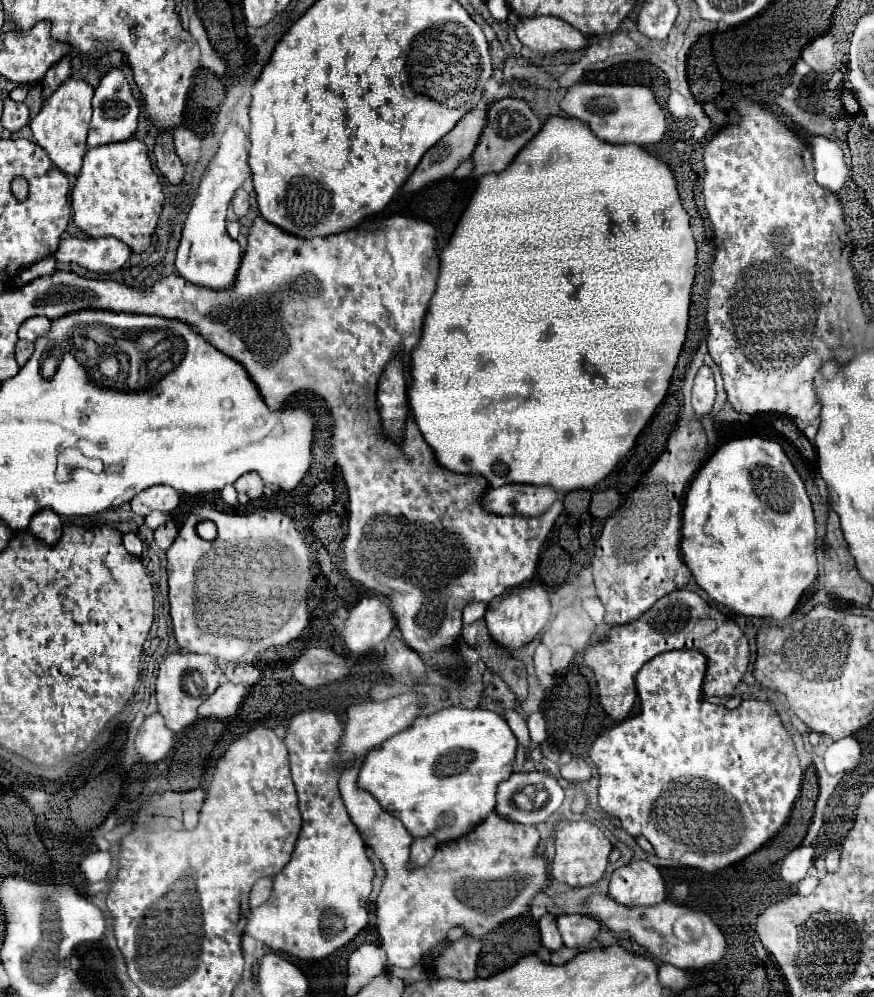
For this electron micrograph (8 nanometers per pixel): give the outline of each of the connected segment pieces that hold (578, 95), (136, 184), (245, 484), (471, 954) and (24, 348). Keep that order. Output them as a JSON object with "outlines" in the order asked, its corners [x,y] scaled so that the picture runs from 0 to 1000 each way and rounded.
{"outlines":[[[[657,84],[641,102],[650,116],[675,124],[677,132],[698,144],[748,144],[762,130],[762,118],[739,86],[700,86],[700,84]]],[[[149,138],[135,144],[119,144],[96,154],[94,171],[82,189],[82,211],[85,225],[105,239],[130,237],[153,253],[165,253],[172,249],[185,205],[185,187],[172,169],[169,148],[162,140]]],[[[284,473],[279,477],[275,477],[270,481],[270,491],[272,493],[279,493],[284,497],[300,497],[300,489],[302,489],[302,483],[300,479],[295,477],[295,473]]],[[[531,939],[517,945],[508,957],[501,961],[499,979],[501,981],[524,981],[542,983],[545,981],[545,963],[551,947],[545,941]]],[[[23,341],[18,345],[18,363],[21,363],[21,367],[27,367],[32,363],[32,359],[37,357],[37,353],[39,353],[39,345]]]]}

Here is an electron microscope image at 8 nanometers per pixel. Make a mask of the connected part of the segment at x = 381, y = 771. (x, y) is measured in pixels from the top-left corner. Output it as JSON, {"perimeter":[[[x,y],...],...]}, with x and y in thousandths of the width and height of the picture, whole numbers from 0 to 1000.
{"perimeter":[[[508,710],[492,718],[481,718],[474,730],[458,734],[430,752],[423,752],[412,770],[410,788],[426,794],[437,810],[453,818],[474,841],[497,839],[501,845],[524,843],[542,828],[551,826],[568,810],[568,790],[586,778],[593,742],[577,718],[554,710]]]}

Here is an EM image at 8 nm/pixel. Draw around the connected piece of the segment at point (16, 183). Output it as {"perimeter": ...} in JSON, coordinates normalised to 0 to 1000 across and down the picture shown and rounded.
{"perimeter":[[[16,179],[11,189],[14,189],[14,195],[16,195],[18,201],[27,201],[32,197],[32,183],[30,183],[30,179]]]}

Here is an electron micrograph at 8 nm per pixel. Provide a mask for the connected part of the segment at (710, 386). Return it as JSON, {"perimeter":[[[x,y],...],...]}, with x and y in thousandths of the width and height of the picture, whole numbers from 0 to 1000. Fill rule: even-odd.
{"perimeter":[[[803,367],[794,379],[792,389],[792,407],[799,417],[810,417],[817,409],[819,389],[817,389],[817,377],[810,367]]]}

